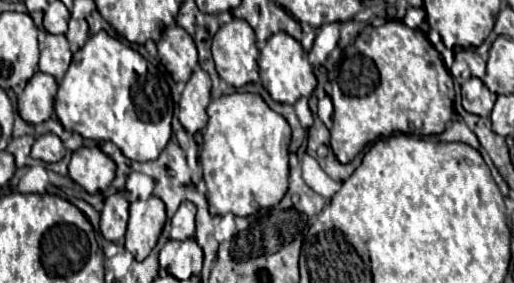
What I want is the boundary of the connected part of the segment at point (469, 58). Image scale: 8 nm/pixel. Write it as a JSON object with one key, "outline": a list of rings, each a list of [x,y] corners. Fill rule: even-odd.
{"outline":[[[462,50],[455,55],[450,73],[455,79],[462,79],[461,86],[472,77],[482,81],[486,74],[486,61],[478,58],[476,51]]]}

